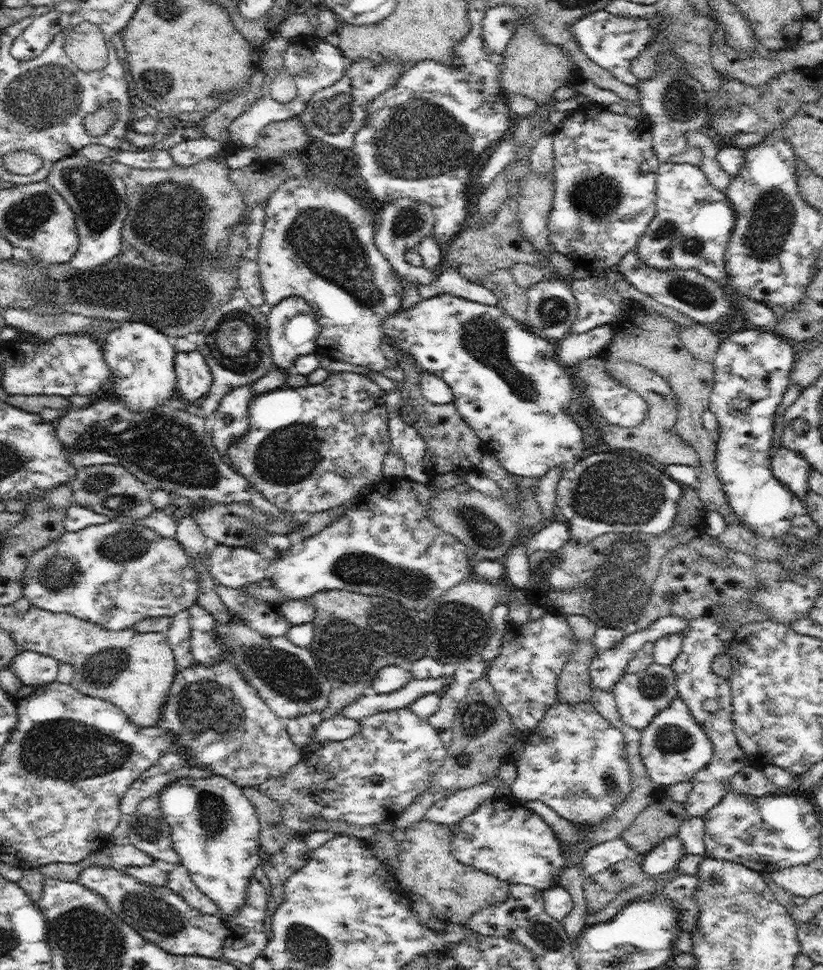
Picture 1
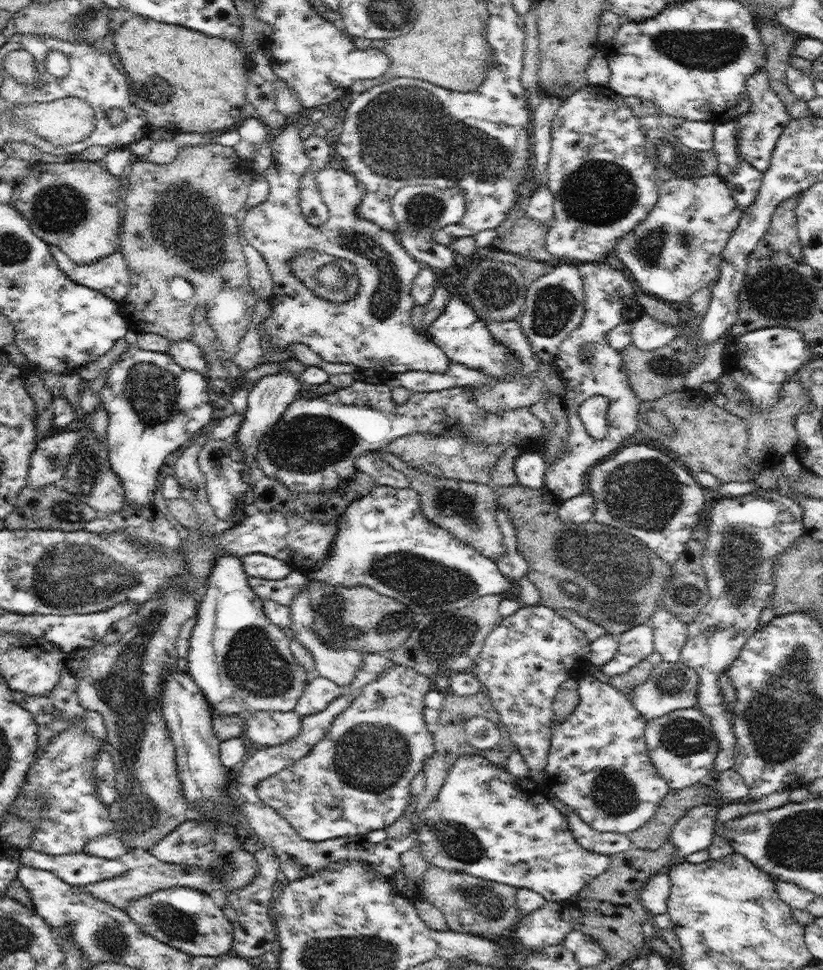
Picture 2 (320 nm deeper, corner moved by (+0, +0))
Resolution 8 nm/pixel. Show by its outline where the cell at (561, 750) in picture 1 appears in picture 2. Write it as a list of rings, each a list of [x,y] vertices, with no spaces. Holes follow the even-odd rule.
[[[589,674],[580,677],[577,684],[580,704],[568,720],[554,722],[551,726],[551,748],[544,778],[552,786],[551,795],[567,804],[594,830],[630,835],[655,815],[658,805],[670,790],[649,757],[644,738],[648,721],[636,710],[627,694],[618,691],[612,683],[604,684]]]

